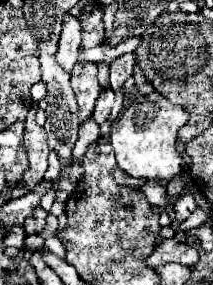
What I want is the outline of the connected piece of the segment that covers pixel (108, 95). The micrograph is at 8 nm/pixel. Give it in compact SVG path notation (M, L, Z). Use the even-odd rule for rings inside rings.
M102 90L100 96L98 96L98 102L96 102L96 108L92 112L92 116L98 124L104 124L108 120L112 104L114 104L114 92L112 90Z

